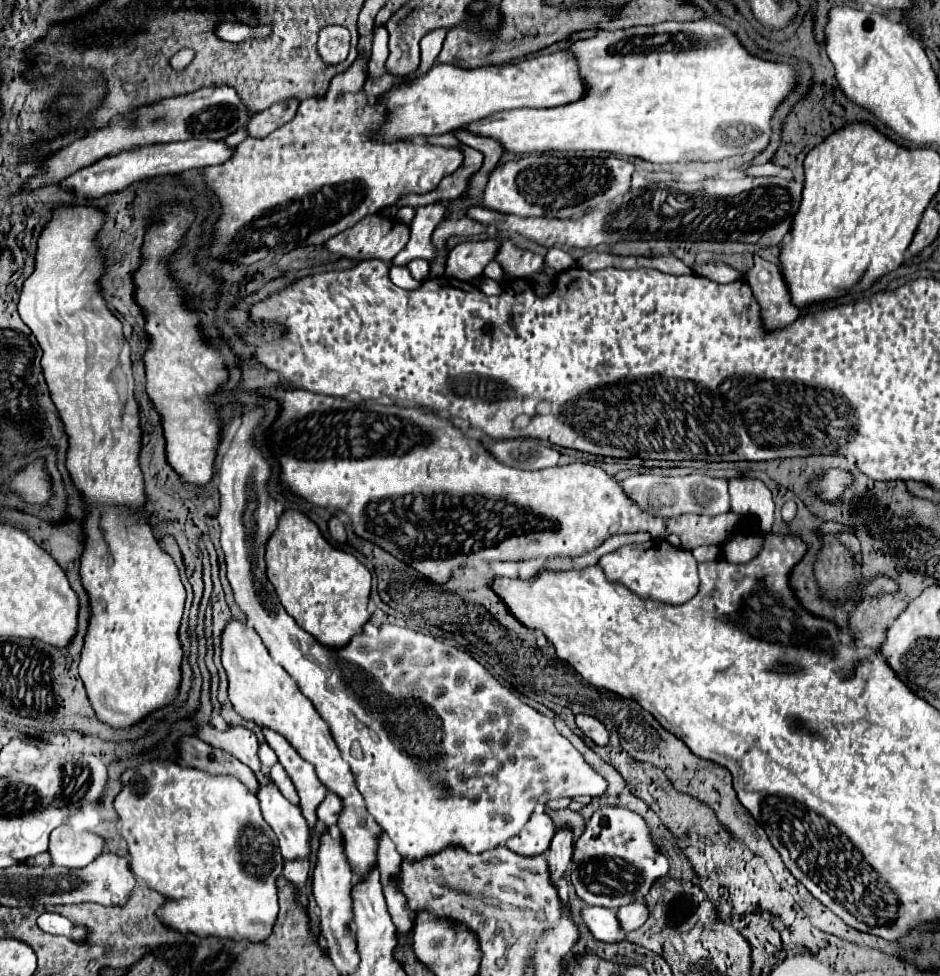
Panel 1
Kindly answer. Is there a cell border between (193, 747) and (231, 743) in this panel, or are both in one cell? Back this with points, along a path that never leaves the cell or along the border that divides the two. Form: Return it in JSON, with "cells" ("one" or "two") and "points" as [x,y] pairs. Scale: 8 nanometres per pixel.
{"cells":"two","points":[[197,736],[212,747],[225,751],[225,754],[230,754],[233,758],[247,765],[253,771],[256,779],[259,779],[259,784]]}

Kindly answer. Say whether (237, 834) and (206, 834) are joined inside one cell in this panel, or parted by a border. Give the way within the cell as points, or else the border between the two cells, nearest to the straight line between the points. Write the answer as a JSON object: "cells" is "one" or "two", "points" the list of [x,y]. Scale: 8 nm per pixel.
{"cells":"one","points":[[220,842]]}

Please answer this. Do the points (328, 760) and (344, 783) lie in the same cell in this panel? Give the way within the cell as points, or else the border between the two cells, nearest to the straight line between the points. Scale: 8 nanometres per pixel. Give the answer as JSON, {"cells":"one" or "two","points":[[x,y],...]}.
{"cells":"one","points":[[333,765],[341,775]]}

